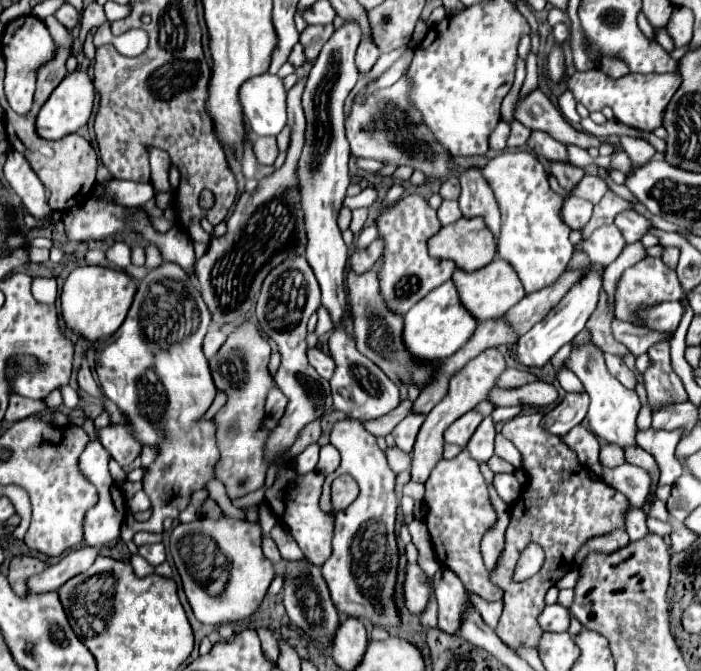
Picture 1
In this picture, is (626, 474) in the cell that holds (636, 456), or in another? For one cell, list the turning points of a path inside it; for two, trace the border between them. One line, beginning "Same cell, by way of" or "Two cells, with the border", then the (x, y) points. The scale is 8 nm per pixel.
Two cells, with the border (626, 461), (628, 463), (637, 465), (642, 469), (645, 469), (650, 474), (651, 483), (649, 487), (649, 494), (647, 496), (647, 503)

